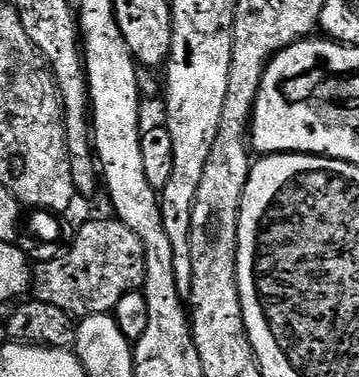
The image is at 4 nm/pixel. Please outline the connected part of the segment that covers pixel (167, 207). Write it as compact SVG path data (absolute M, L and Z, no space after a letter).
M227 51L225 59L221 59L221 53L215 53L215 59L189 60L189 69L168 68L163 81L163 95L165 91L165 120L163 125L170 131L171 142L174 148L174 166L171 177L167 180L165 189L160 190L159 200L161 214L167 239L171 239L171 255L175 263L175 279L177 289L182 295L188 294L193 289L193 264L191 263L191 247L189 246L189 228L191 227L191 211L195 203L195 195L199 191L199 179L203 179L203 167L207 167L207 159L211 155L211 147L217 138L219 131L219 119L223 115L223 99L227 99L227 83L231 71L231 51Z

